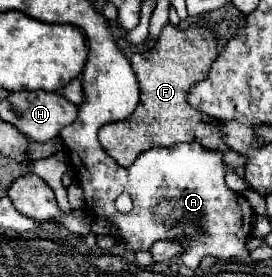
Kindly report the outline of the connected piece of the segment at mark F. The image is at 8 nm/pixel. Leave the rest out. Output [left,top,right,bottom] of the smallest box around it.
[100,22,246,168]

